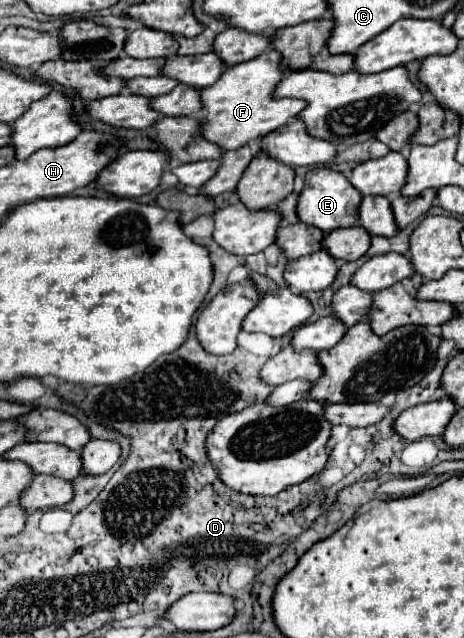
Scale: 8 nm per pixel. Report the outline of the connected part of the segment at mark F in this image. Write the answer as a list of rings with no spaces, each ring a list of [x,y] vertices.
[[[273,48],[249,62],[241,62],[225,70],[213,86],[201,90],[201,110],[205,114],[201,118],[201,136],[217,144],[221,150],[237,150],[239,146],[261,138],[261,134],[269,134],[269,130],[275,130],[291,118],[297,118],[297,114],[305,108],[305,102],[291,98],[275,100],[271,96],[277,86],[275,82],[281,78],[281,54]]]

